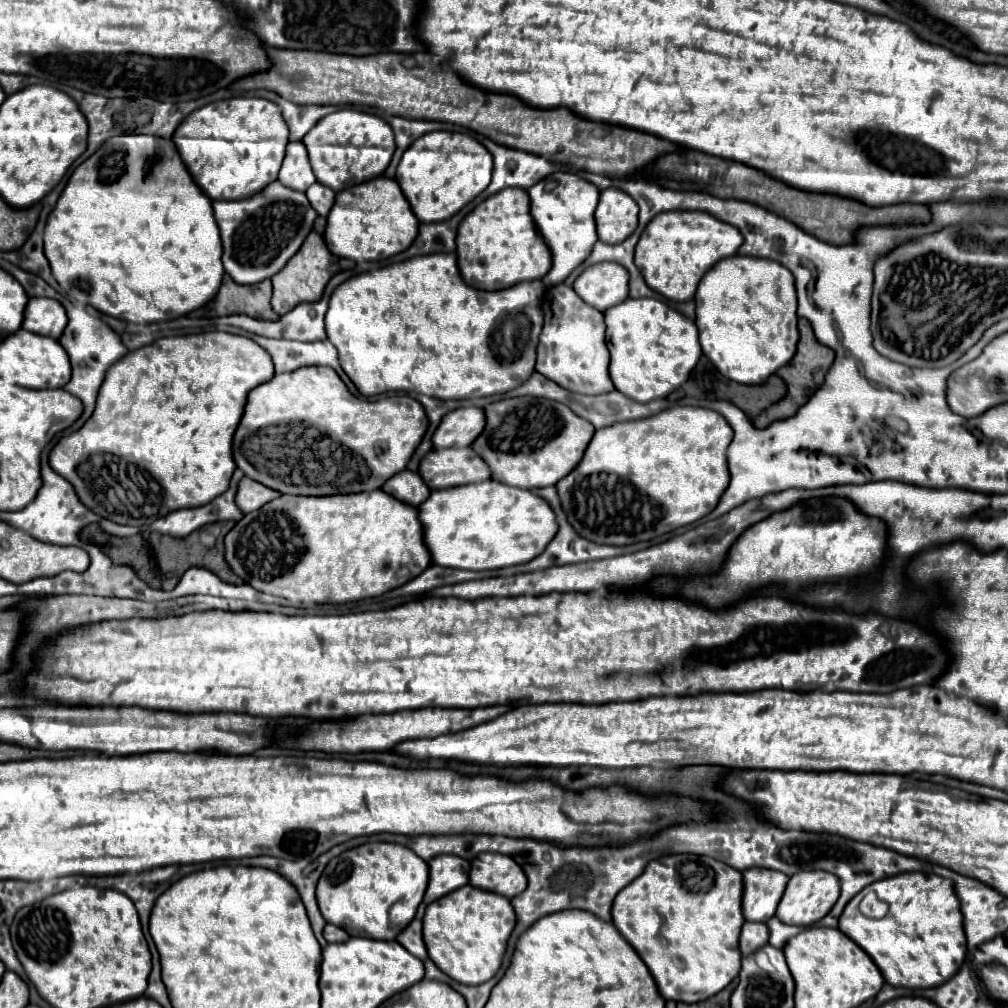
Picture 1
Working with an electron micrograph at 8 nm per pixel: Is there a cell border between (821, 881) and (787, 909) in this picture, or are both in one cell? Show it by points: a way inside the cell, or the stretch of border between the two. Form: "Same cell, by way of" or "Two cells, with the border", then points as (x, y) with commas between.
Same cell, by way of (811, 901)

